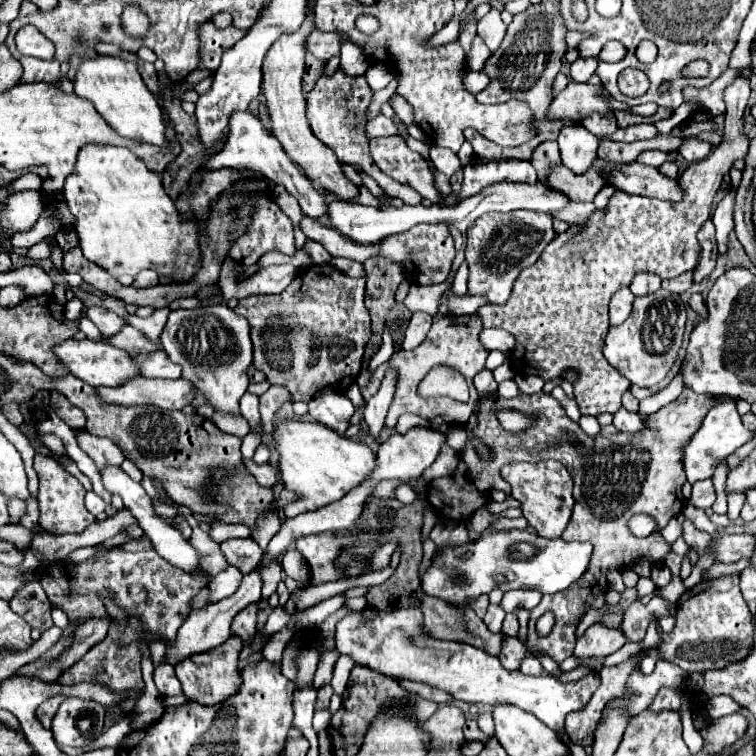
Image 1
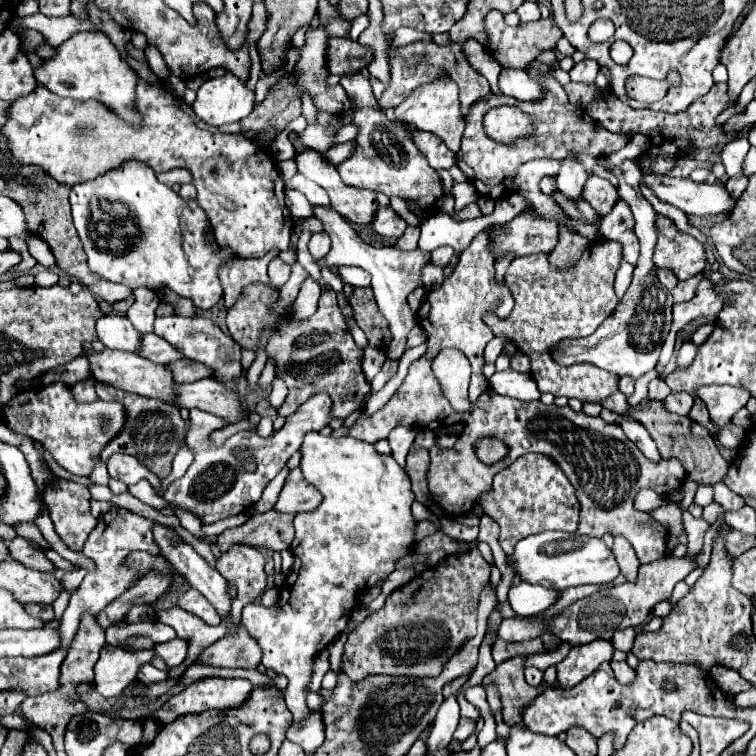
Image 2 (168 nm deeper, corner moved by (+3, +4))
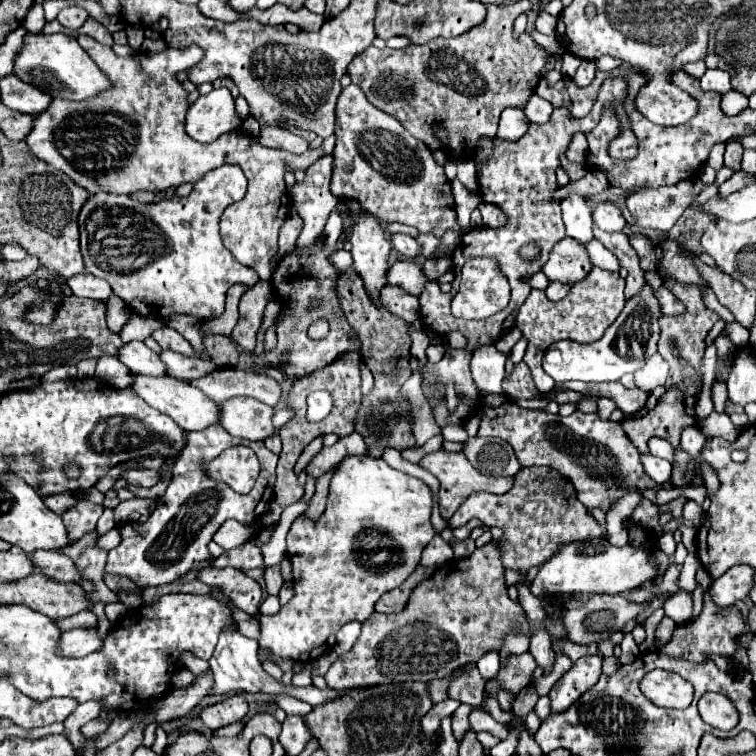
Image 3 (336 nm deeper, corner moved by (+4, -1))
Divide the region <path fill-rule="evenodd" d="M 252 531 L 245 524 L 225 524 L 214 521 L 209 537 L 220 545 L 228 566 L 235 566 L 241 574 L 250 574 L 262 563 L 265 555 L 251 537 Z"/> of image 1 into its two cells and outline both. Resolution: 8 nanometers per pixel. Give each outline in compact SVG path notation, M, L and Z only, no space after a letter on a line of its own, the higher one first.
M214 521L209 530L209 537L219 545L231 538L251 537L251 534L252 531L245 524L225 524L218 521Z
M252 537L231 538L220 544L221 553L228 566L235 566L241 574L250 574L262 563L265 555Z

